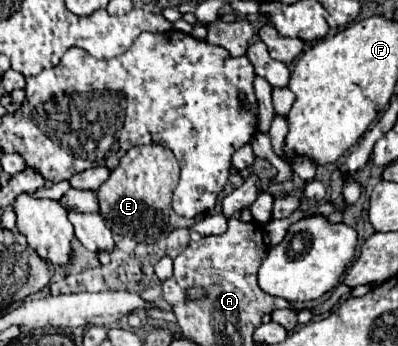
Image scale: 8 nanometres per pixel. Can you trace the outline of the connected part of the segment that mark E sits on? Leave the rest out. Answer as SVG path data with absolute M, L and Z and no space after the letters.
M161 144L131 148L97 192L101 216L107 220L113 234L123 234L135 242L153 244L175 228L189 228L189 220L177 216L171 208L171 194L177 186L177 176L179 162L169 148L163 148Z

